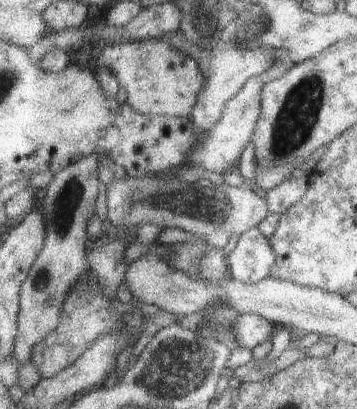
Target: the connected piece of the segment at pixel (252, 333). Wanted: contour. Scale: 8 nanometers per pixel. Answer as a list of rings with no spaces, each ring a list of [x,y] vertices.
[[[255,313],[241,314],[237,323],[233,323],[233,325],[235,325],[233,333],[237,333],[241,348],[249,347],[251,350],[265,341],[274,339],[278,327]]]

